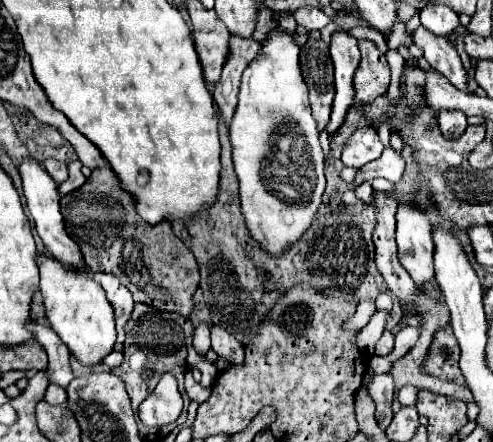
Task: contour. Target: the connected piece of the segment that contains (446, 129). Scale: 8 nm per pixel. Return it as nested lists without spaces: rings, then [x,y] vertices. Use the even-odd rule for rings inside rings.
[[[441,112],[439,114],[439,130],[449,140],[455,140],[457,136],[461,136],[467,126],[469,126],[467,116],[463,112]]]

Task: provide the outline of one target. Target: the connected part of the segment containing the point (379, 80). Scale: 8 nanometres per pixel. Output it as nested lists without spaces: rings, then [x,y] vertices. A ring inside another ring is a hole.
[[[359,40],[361,64],[355,72],[355,98],[363,104],[371,104],[377,96],[383,96],[389,88],[387,58],[371,40]]]

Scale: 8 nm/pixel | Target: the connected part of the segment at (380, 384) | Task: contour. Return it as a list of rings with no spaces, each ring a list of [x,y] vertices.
[[[375,376],[371,384],[367,384],[367,390],[377,406],[375,414],[393,414],[391,402],[393,402],[393,376]]]

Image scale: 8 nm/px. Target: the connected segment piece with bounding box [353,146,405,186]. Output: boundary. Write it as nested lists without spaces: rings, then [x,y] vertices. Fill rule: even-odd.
[[[389,146],[389,148],[383,150],[381,158],[365,164],[365,166],[359,170],[353,186],[359,186],[361,182],[369,182],[369,180],[379,178],[379,176],[381,176],[381,178],[387,178],[387,180],[391,180],[391,182],[399,182],[403,170],[405,170],[405,160],[403,160],[403,156]]]

